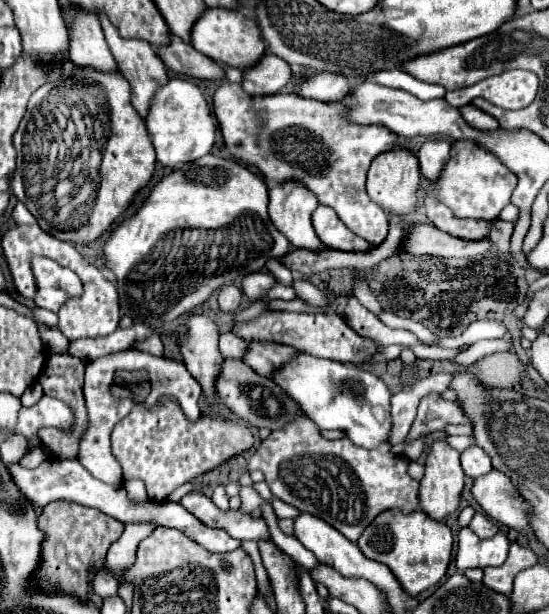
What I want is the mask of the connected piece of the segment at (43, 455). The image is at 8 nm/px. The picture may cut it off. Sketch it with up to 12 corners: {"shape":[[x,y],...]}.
{"shape":[[43,445],[31,449],[21,459],[25,469],[37,467],[49,459],[49,451]]}

